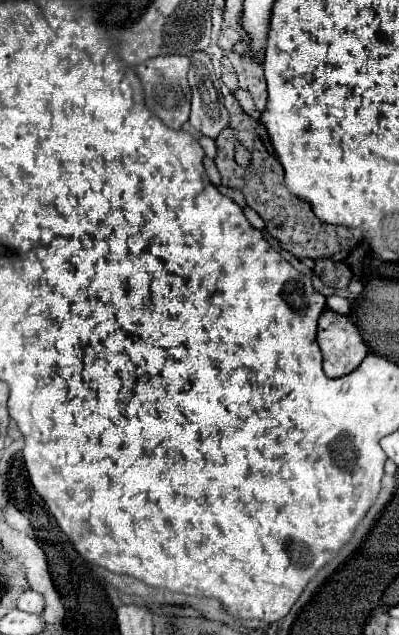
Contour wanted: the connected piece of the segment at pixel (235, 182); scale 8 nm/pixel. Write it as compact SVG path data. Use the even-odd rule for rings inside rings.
M231 94L225 96L225 108L231 116L229 126L217 136L217 158L215 166L221 174L221 184L229 188L237 188L243 192L247 206L251 206L265 222L265 230L281 244L283 250L291 252L297 258L331 258L331 260L345 260L353 248L361 242L361 230L347 228L347 226L331 226L321 222L311 206L297 196L293 196L285 182L283 182L283 168L273 152L271 140L267 136L265 126L253 118L253 130L251 130L251 116L247 116L241 106L231 98ZM235 144L243 144L251 152L251 164L247 168L235 164Z

